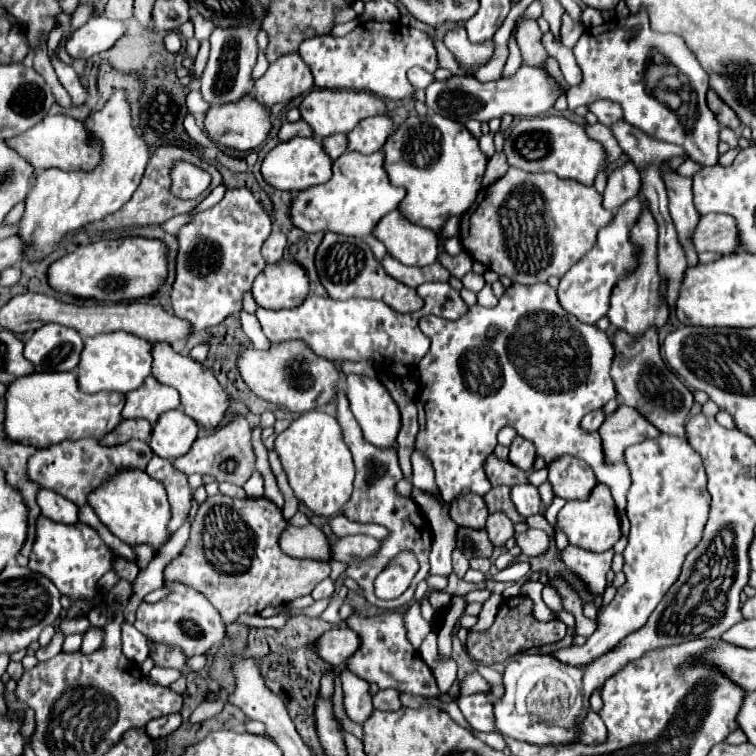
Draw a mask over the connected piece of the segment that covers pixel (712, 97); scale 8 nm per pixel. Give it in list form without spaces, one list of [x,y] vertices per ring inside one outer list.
[[[708,92],[708,108],[714,112],[714,116],[718,118],[718,122],[722,124],[722,126],[728,126],[728,128],[732,128],[732,130],[740,130],[740,118],[736,116],[736,112],[732,112],[722,100],[720,100],[720,96],[716,96],[716,92]]]

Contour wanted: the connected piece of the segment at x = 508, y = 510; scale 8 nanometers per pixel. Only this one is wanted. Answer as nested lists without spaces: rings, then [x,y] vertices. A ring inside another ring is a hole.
[[[492,488],[486,496],[484,496],[484,502],[488,504],[488,510],[490,514],[492,512],[504,512],[514,524],[518,522],[525,522],[526,519],[518,514],[512,500],[510,500],[510,488]]]

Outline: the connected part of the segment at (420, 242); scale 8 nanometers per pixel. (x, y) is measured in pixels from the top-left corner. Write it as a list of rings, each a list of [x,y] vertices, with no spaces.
[[[392,210],[388,212],[374,228],[372,232],[376,236],[376,240],[380,240],[388,254],[392,258],[396,258],[398,262],[406,264],[406,266],[428,266],[428,264],[434,264],[436,262],[436,256],[438,256],[438,242],[436,242],[436,236],[434,232],[430,232],[428,228],[422,228],[422,226],[416,226],[416,224],[410,224],[408,220],[402,218],[400,212]]]

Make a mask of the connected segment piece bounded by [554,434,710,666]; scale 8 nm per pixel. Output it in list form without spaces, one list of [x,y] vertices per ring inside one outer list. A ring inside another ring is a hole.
[[[660,434],[654,440],[644,440],[640,444],[634,444],[626,450],[626,462],[630,466],[630,476],[632,476],[632,486],[628,490],[628,506],[626,506],[626,516],[630,520],[630,536],[628,536],[628,546],[624,550],[626,582],[616,590],[616,596],[612,598],[612,602],[598,610],[598,628],[584,646],[572,646],[572,648],[554,652],[554,656],[566,664],[576,664],[576,666],[590,664],[592,660],[608,652],[608,648],[614,648],[624,636],[636,632],[646,624],[656,604],[662,600],[662,596],[678,578],[686,554],[700,542],[702,528],[708,520],[710,494],[706,490],[706,474],[702,468],[702,458],[688,444],[686,438]]]

